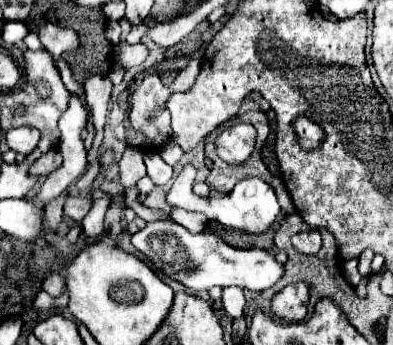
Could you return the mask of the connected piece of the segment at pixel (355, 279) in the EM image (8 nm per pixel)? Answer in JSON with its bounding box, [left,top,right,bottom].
[342,258,360,286]

